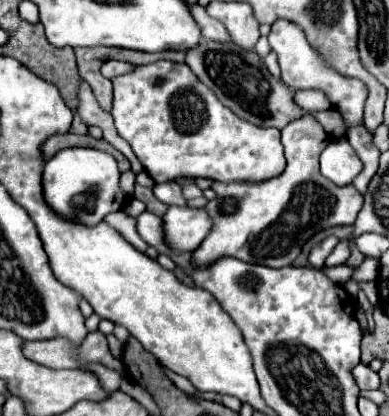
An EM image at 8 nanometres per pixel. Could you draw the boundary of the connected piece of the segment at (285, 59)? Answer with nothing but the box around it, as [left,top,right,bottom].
[269,20,367,129]

